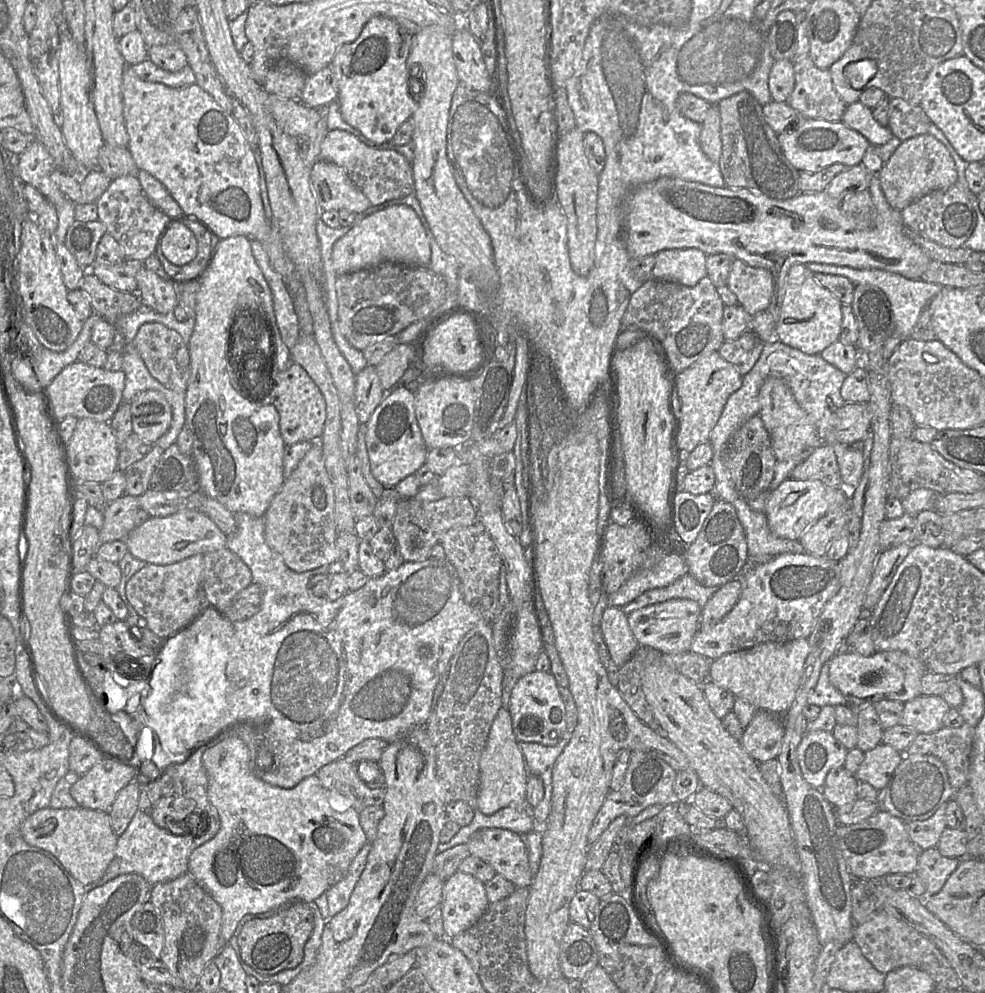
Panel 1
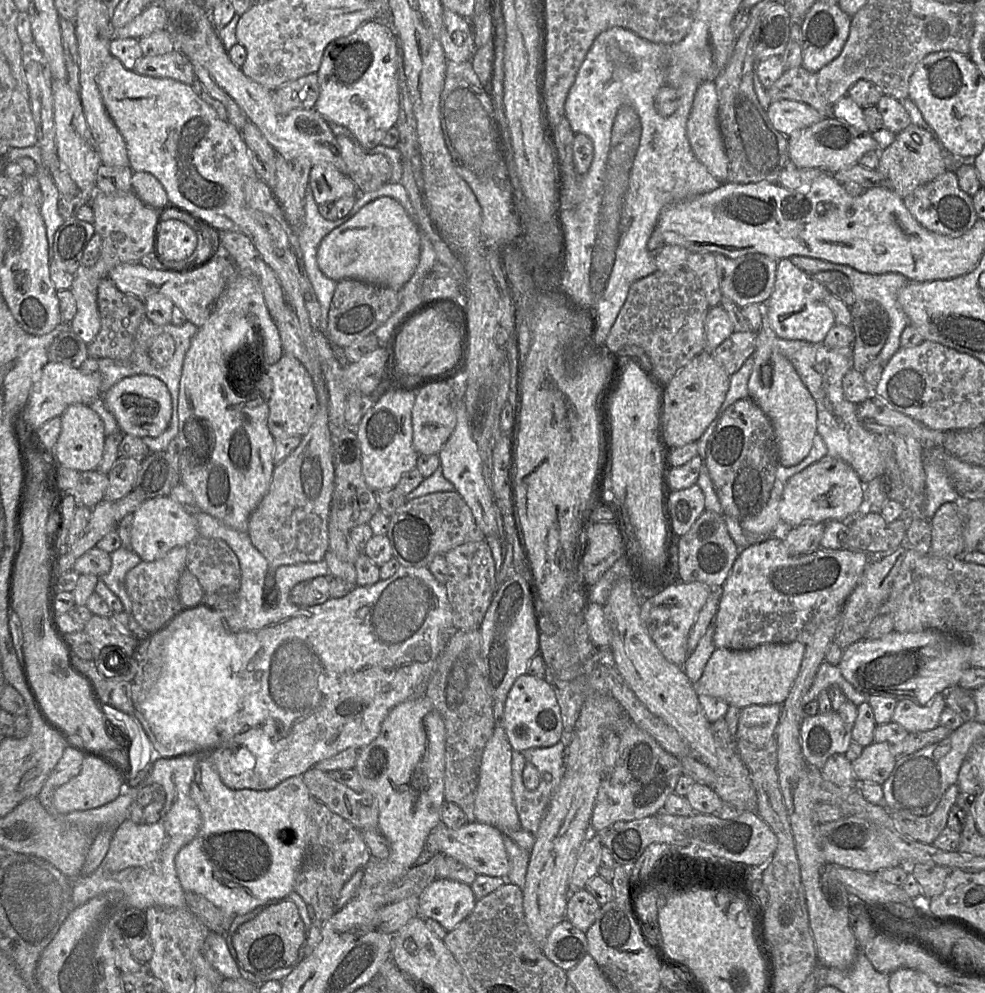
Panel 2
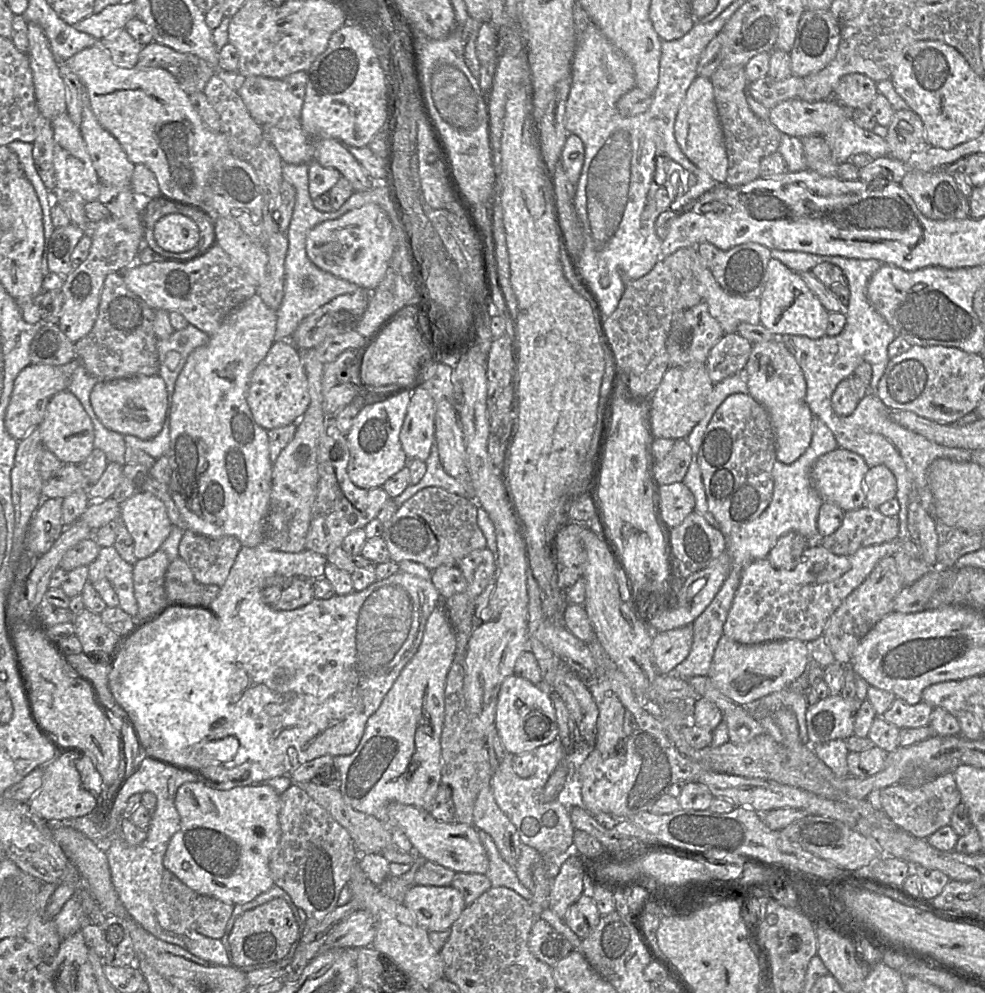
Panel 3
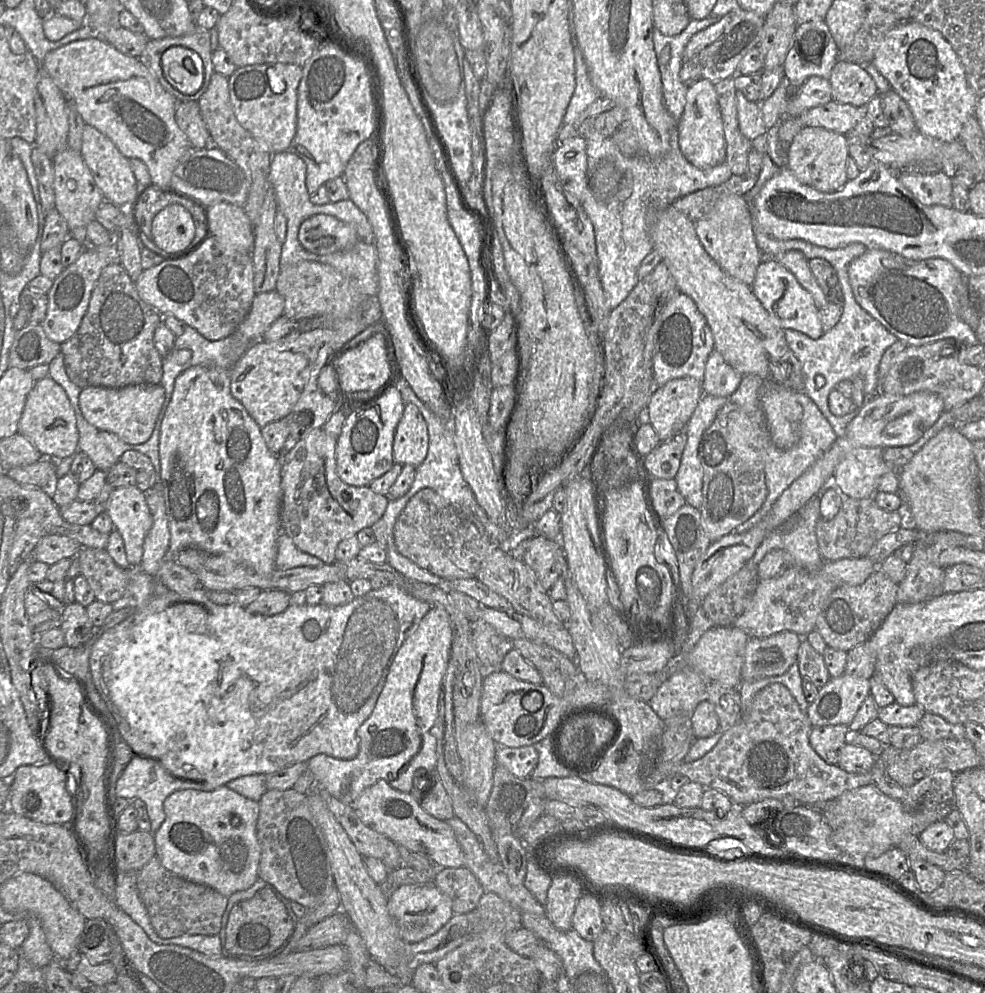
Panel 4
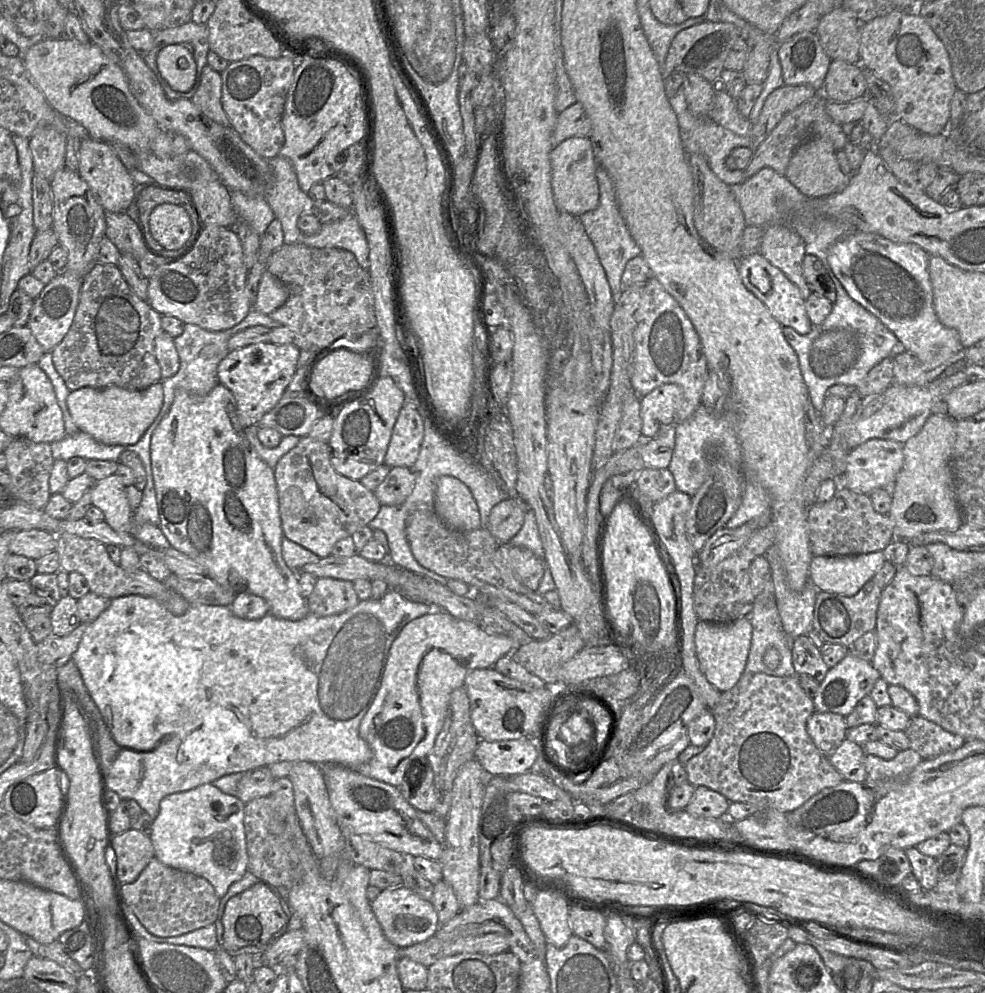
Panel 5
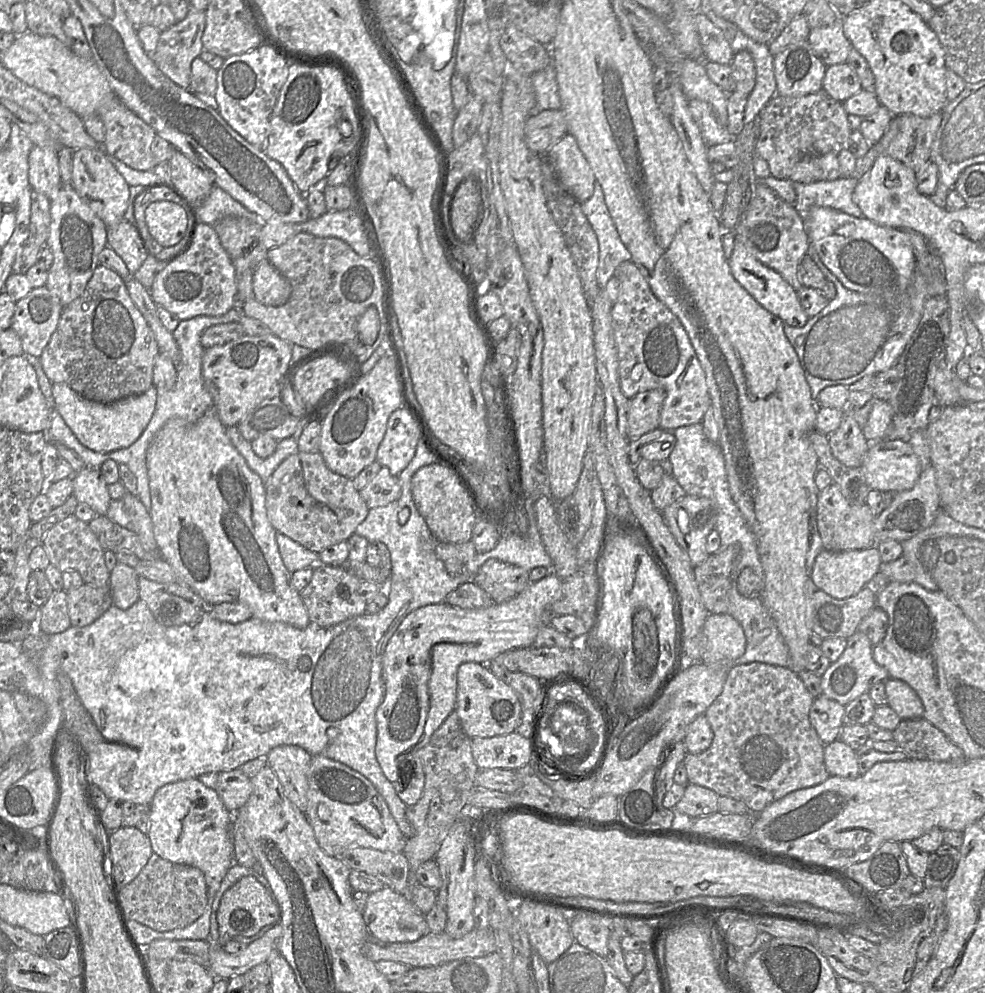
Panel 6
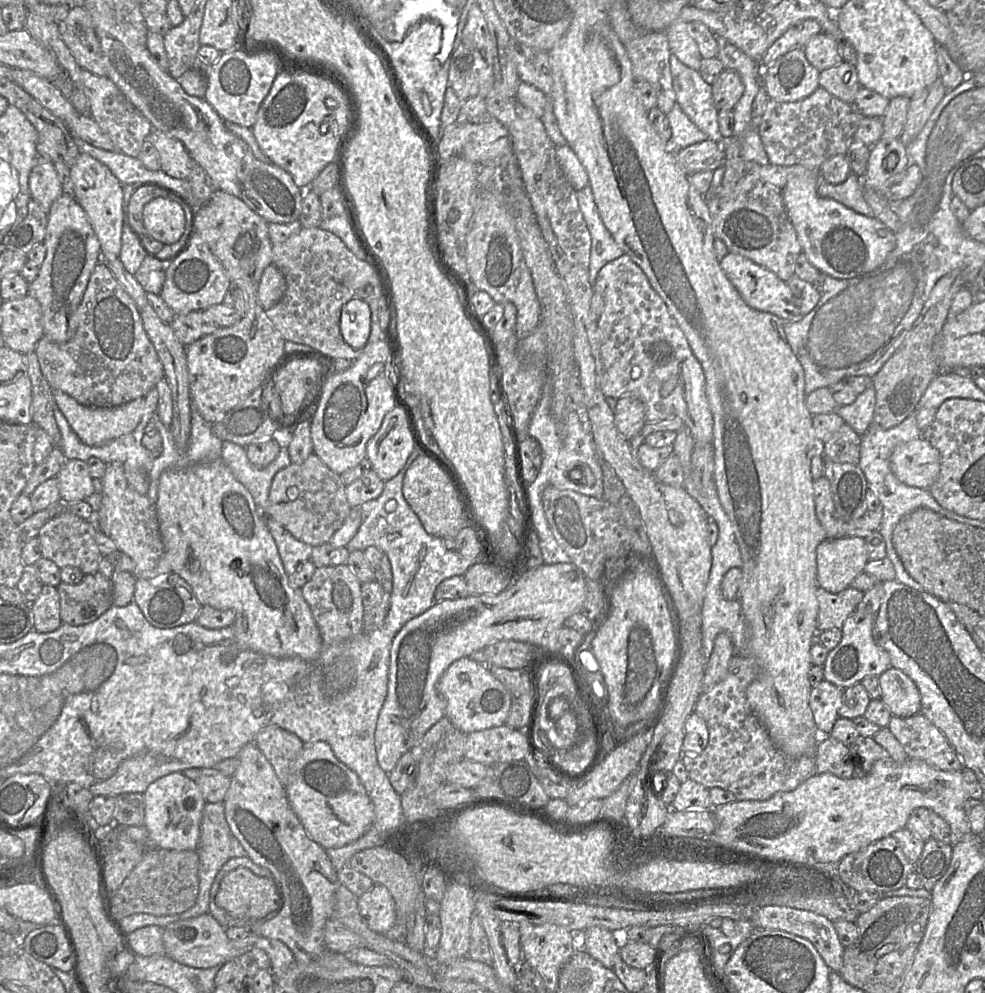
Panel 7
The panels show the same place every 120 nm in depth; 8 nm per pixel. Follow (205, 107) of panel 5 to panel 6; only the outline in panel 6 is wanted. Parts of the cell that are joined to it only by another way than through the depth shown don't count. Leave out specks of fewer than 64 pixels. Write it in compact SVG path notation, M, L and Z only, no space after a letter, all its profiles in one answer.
M199 57L195 58L191 65L191 82L187 90L190 90L208 106L218 110L215 99L216 88L217 71Z

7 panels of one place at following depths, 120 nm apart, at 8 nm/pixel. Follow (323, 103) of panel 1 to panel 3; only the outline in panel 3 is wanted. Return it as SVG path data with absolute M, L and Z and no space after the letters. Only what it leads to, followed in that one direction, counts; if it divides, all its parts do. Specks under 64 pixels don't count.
M298 71L281 79L249 76L240 78L237 92L251 117L261 126L272 125L282 130L301 127L301 111L304 103L308 72Z

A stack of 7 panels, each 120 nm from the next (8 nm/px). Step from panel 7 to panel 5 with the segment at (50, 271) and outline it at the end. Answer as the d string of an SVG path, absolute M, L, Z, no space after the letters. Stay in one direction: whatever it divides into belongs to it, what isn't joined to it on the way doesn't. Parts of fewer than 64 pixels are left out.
M64 167L54 174L50 184L53 196L52 229L59 245L68 252L65 270L84 279L97 262L100 242L106 236L106 211L96 201L89 186L80 177L78 171Z

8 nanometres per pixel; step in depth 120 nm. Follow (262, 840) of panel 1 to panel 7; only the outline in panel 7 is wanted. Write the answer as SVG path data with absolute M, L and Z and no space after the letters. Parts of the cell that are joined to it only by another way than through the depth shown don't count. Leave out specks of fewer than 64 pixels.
M173 772L151 783L143 796L145 801L144 826L155 848L197 851L206 800L196 782L182 772Z

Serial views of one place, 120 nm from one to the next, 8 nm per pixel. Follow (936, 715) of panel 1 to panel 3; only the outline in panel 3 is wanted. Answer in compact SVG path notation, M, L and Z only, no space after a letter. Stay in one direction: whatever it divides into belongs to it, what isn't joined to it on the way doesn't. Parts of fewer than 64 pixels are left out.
M896 698L890 708L880 717L899 729L920 728L929 725L933 709L926 702L920 701L911 705Z

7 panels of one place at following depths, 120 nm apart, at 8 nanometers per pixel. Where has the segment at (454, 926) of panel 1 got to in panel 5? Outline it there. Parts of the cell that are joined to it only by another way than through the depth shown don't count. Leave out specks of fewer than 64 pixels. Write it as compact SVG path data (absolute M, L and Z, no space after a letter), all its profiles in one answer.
M402 885L382 890L370 905L385 937L399 948L405 948L429 939L435 935L440 927L432 902L423 899Z

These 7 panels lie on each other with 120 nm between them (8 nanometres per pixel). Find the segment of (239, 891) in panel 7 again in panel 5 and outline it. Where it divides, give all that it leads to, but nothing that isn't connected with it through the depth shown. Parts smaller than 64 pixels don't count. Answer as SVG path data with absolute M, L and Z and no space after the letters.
M259 881L227 902L222 916L223 939L220 948L229 954L245 947L265 949L271 938L278 938L286 932L287 924L288 917L278 895L268 884Z

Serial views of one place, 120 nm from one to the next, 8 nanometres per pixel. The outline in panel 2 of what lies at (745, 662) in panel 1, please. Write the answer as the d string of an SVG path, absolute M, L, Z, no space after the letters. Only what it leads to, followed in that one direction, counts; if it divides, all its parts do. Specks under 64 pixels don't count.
M769 643L749 650L715 648L701 678L693 683L697 695L720 698L729 706L782 705L799 673L806 645Z

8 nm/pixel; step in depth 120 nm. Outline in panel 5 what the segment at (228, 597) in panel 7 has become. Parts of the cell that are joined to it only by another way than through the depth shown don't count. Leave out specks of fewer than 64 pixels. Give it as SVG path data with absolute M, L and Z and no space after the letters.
M218 383L208 394L203 396L191 394L183 389L177 390L169 411L153 432L150 442L150 458L159 514L158 526L172 548L200 564L205 570L205 575L216 583L232 589L236 593L251 593L263 598L269 606L269 614L296 621L310 613L307 607L307 598L304 598L300 593L299 571L289 568L282 557L281 544L284 534L274 470L259 457L247 440L244 429L237 418L236 401L227 387Z

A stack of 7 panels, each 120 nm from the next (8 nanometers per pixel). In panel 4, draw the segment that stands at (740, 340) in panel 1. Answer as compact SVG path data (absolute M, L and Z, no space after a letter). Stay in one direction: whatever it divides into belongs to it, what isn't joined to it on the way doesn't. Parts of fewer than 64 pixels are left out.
M713 350L706 362L703 379L703 391L705 394L729 397L732 395L742 380L742 375L729 365L723 356Z

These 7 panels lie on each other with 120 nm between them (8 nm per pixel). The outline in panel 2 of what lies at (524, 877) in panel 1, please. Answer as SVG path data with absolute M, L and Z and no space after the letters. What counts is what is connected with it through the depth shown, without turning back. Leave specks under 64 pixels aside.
M475 821L468 822L458 829L448 828L440 823L431 830L427 839L434 839L439 853L456 859L477 875L505 878L510 870L510 865L503 836L503 833L497 828Z

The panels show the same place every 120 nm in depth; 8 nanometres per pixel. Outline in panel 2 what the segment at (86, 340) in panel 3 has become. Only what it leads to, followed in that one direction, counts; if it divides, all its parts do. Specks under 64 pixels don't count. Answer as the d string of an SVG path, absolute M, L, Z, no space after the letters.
M103 278L97 288L97 304L101 327L94 340L87 344L88 357L127 360L133 352L138 327L146 317L143 301L121 292L109 278Z

